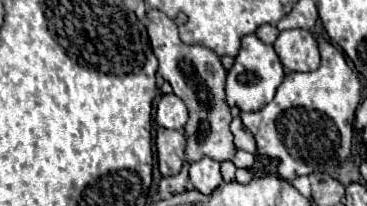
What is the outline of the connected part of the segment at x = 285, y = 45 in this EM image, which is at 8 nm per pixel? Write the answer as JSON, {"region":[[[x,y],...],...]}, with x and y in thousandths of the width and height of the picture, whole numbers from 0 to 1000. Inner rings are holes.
{"region":[[[839,141],[768,150],[747,238],[779,345],[856,345],[872,316],[866,218]]]}

